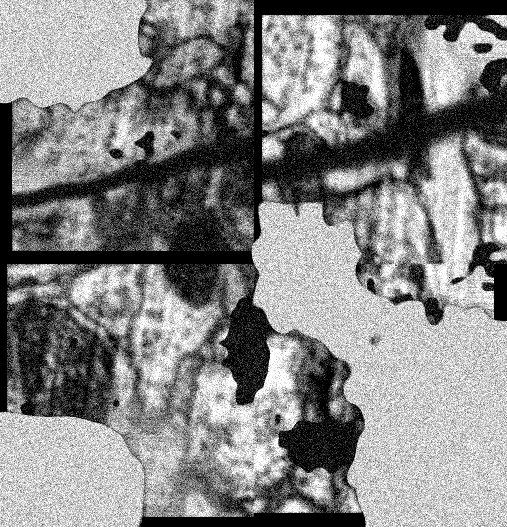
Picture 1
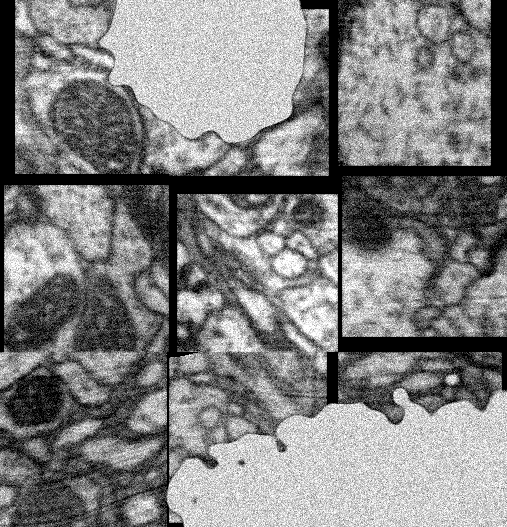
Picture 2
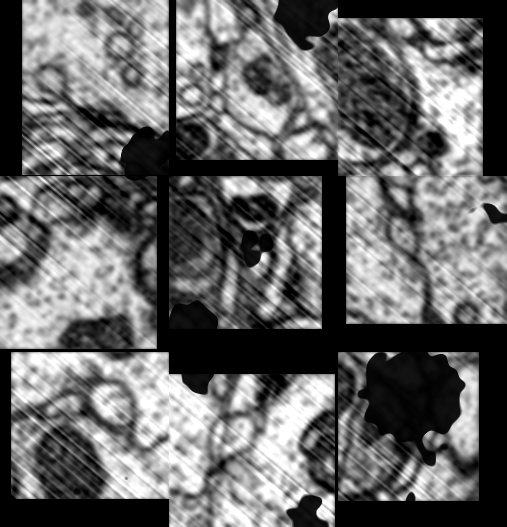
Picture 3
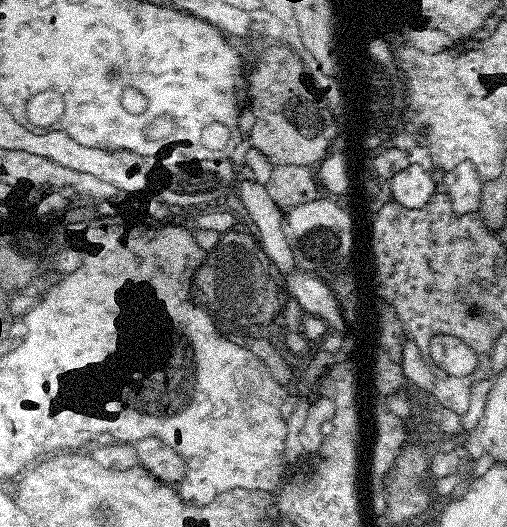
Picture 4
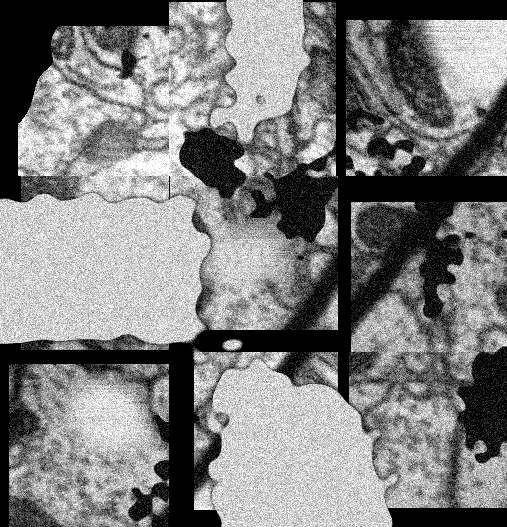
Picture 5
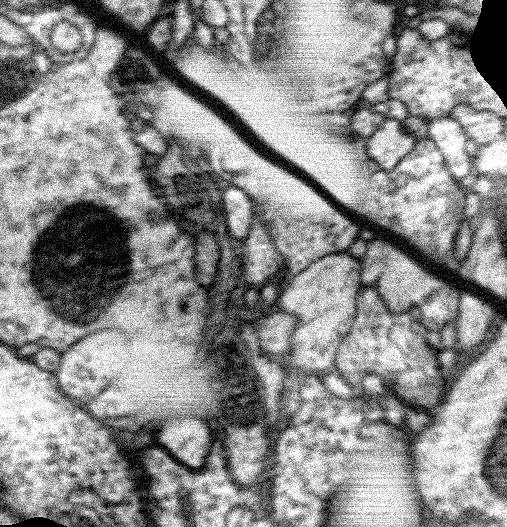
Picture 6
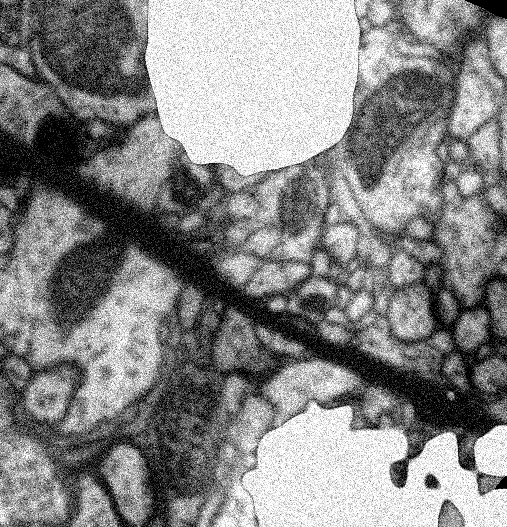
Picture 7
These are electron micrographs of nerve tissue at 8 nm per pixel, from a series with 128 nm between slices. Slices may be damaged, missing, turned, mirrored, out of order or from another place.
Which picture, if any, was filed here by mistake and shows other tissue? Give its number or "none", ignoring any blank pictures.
none

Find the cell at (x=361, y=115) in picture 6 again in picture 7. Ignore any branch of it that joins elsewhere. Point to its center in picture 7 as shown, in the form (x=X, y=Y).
(x=402, y=269)

